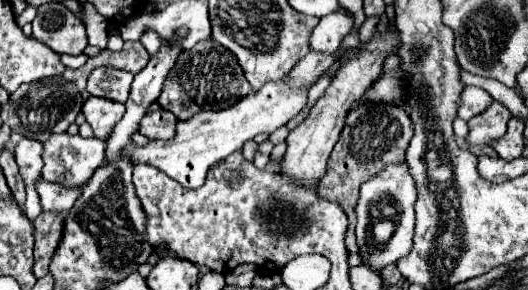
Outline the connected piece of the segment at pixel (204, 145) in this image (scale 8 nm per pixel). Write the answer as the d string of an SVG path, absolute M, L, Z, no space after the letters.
M287 78L267 82L265 88L247 94L237 104L225 108L225 110L201 110L195 116L191 116L185 122L177 124L177 136L167 142L149 142L147 146L133 146L129 148L129 156L133 156L133 162L149 162L161 172L165 172L169 178L179 182L183 188L199 188L205 182L207 170L233 154L235 150L241 150L247 140L253 140L257 134L271 134L279 126L285 126L293 116L297 116L307 106L307 94L311 86L299 86L293 88Z

